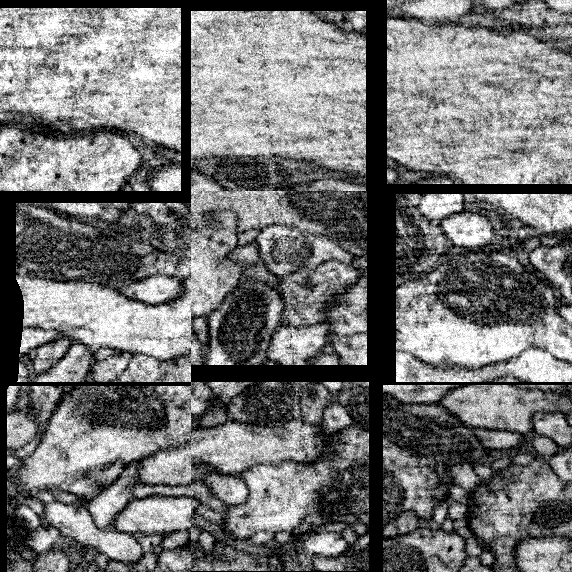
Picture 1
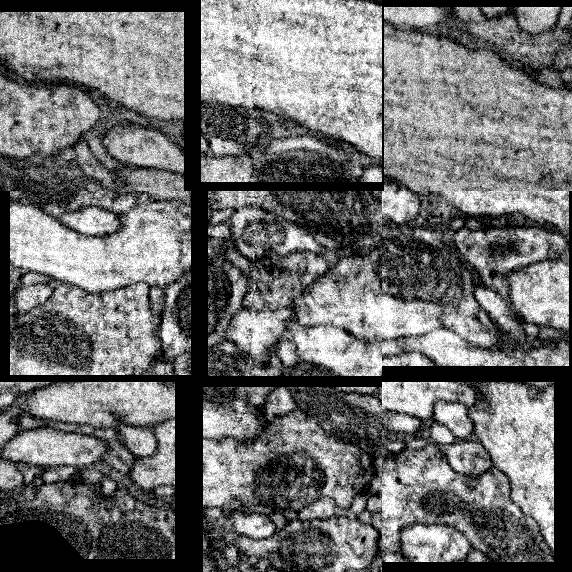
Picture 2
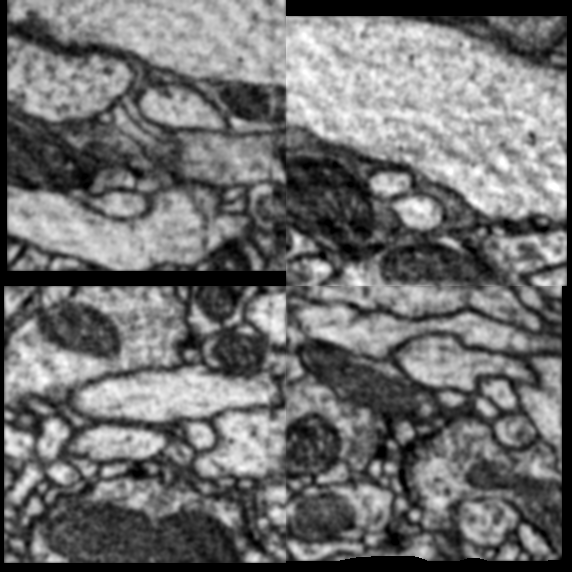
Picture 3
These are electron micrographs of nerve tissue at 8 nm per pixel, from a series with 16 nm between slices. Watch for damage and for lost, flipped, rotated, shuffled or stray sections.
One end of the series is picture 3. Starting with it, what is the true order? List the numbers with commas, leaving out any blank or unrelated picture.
3, 2, 1

